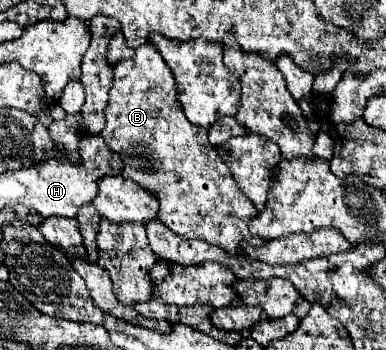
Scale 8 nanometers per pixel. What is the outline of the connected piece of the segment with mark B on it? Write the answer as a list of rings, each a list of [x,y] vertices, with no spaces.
[[[145,43],[143,47],[135,49],[135,55],[127,61],[121,61],[113,67],[113,87],[109,91],[109,105],[105,109],[105,129],[101,131],[101,137],[105,139],[107,147],[123,159],[123,177],[133,179],[143,189],[151,191],[155,199],[159,201],[159,213],[157,219],[169,227],[173,233],[187,237],[187,239],[203,239],[211,245],[217,245],[225,249],[229,255],[243,255],[243,245],[261,247],[267,243],[265,239],[259,239],[257,235],[249,233],[251,217],[257,215],[257,209],[251,205],[251,201],[239,191],[235,185],[227,165],[217,155],[215,147],[207,141],[207,129],[195,127],[187,121],[183,115],[183,109],[179,105],[179,89],[175,89],[175,77],[171,75],[171,69],[163,61],[157,49],[153,45]]]

